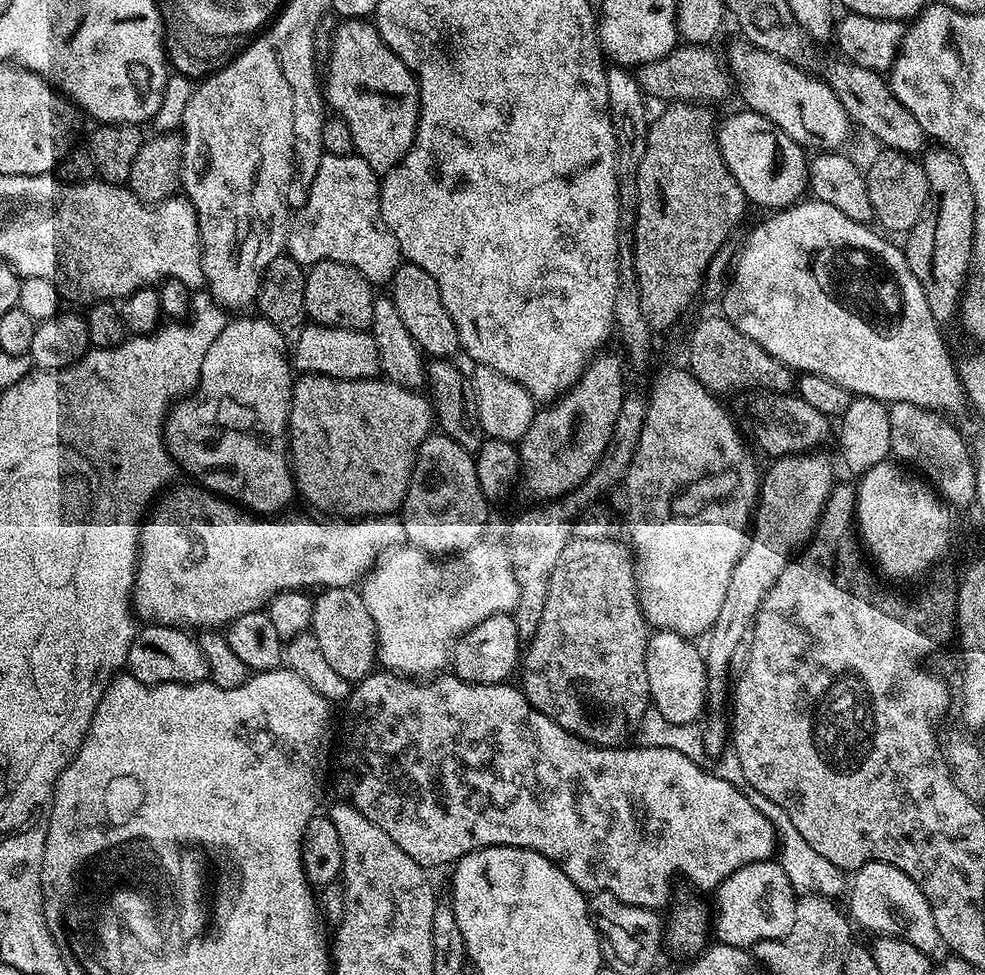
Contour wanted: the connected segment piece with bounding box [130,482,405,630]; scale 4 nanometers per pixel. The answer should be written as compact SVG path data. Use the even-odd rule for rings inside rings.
M188 482L185 488L176 488L173 492L167 492L165 491L155 501L156 521L153 524L144 522L139 526L138 551L136 553L136 580L132 583L130 608L141 621L151 622L153 624L165 624L171 628L220 630L231 624L232 621L242 618L242 614L250 614L251 612L259 612L267 609L269 602L283 592L313 590L312 588L316 588L315 590L351 588L359 585L364 577L372 571L376 562L385 553L397 547L405 539L404 528L401 521L396 518L356 518L351 522L328 522L332 524L323 524L320 520L276 520L280 518L261 518L259 515L237 506L233 501L218 496L215 492L209 492L208 489L199 487L192 482Z

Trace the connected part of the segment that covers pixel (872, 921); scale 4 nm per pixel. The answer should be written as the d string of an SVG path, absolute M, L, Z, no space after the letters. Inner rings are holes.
M869 860L855 869L853 876L856 877L850 880L852 900L864 907L860 920L866 927L873 928L873 933L899 936L929 954L941 947L938 926L934 926L934 914L930 910L930 902L926 902L926 894L922 894L920 887L909 876L902 874L898 866Z

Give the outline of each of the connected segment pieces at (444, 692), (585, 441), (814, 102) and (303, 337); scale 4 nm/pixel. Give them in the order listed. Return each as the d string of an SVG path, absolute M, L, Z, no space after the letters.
M376 670L364 677L353 687L343 705L344 733L340 736L340 753L336 756L336 788L344 795L341 797L347 798L362 815L370 818L378 830L386 830L394 846L406 850L406 854L410 854L410 858L414 858L421 868L433 870L443 864L455 865L463 856L479 848L529 848L542 854L550 863L557 864L562 874L566 874L566 878L570 878L570 882L574 882L574 886L578 886L585 894L609 892L630 906L660 910L668 900L668 886L675 872L688 876L689 882L696 888L715 890L727 876L734 874L734 870L773 859L778 841L771 822L730 781L703 772L693 757L665 748L590 744L562 730L558 722L546 718L546 714L539 712L512 682L471 684L459 680L455 674L444 675L436 674L419 680L387 670Z
M597 355L563 396L537 411L524 439L519 441L519 471L522 478L524 474L525 486L534 495L541 496L541 501L554 500L579 488L596 469L610 442L626 387L624 372L620 369L621 357L604 355Z
M740 44L729 46L726 68L734 81L735 91L737 88L744 99L743 107L762 114L772 127L786 133L794 143L805 149L839 149L840 143L848 136L850 121L846 110L842 110L842 102L838 102L834 90L830 90L827 79L807 76L803 67L791 64L789 60L778 58L761 48Z
M308 322L299 329L296 338L296 348L294 344L290 360L301 373L329 376L339 380L370 380L380 372L380 355L371 331L331 328L325 324Z

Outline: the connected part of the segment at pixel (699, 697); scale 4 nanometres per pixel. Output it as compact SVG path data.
M656 630L648 637L648 653L644 661L650 704L653 709L660 711L657 712L659 719L686 725L696 722L692 720L699 718L700 706L705 705L708 689L699 647L689 637Z

